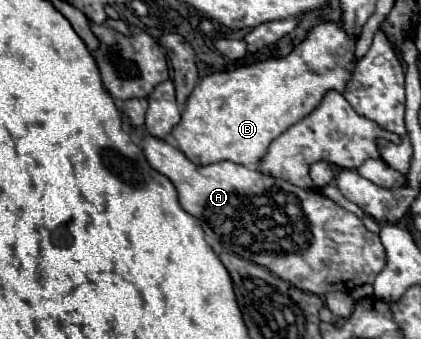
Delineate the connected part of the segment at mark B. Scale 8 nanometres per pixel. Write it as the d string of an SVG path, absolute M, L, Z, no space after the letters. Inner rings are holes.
M323 23L313 27L309 37L283 59L265 59L203 77L187 97L181 121L171 131L177 147L195 165L231 161L257 167L271 141L309 115L327 91L343 93L355 69L353 51L355 39L343 31L341 23Z

